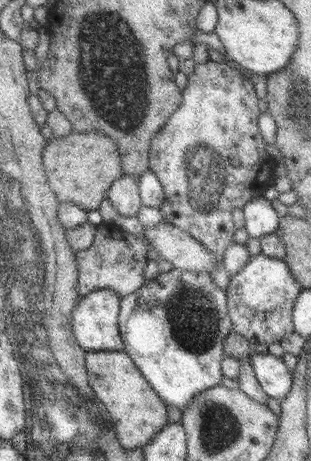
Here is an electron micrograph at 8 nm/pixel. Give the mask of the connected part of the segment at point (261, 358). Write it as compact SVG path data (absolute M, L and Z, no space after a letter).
M267 352L254 353L250 356L250 360L254 364L256 377L270 397L281 401L291 393L294 372L286 367L283 358Z

